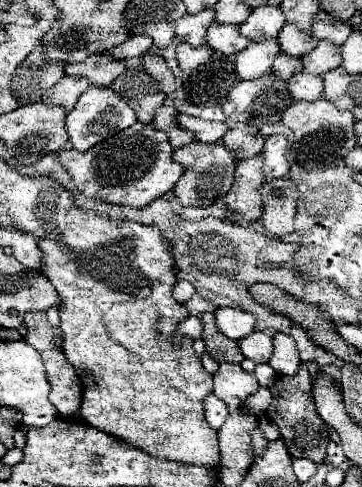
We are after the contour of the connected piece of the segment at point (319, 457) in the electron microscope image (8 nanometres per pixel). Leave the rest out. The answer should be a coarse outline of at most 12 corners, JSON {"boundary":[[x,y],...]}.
{"boundary":[[302,365],[270,387],[266,413],[292,457],[324,463],[328,425]]}

